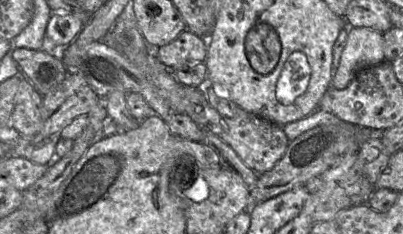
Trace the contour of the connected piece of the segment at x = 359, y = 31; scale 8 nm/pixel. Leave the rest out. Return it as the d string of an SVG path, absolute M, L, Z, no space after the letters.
M349 27L348 38L332 86L345 89L357 72L364 67L385 61L383 33L368 28Z

